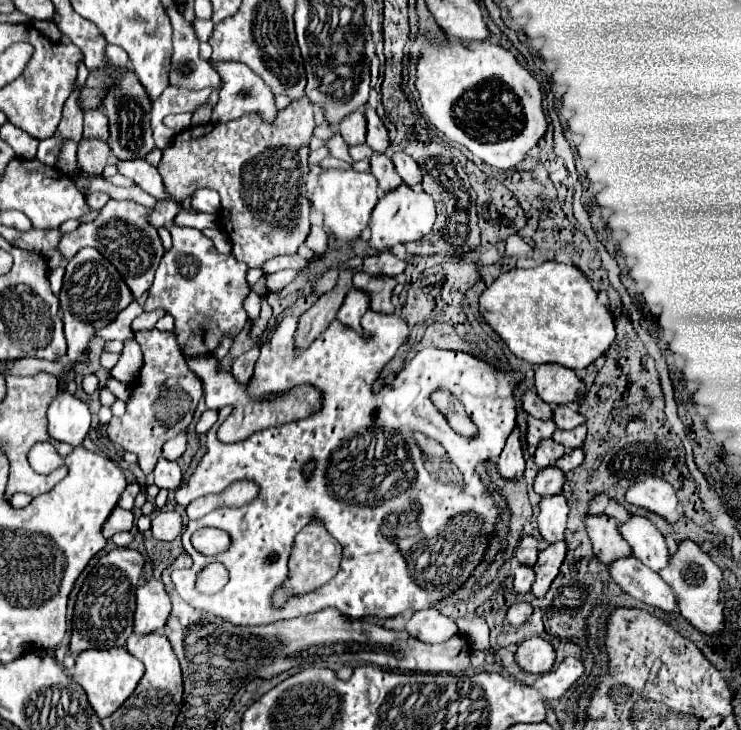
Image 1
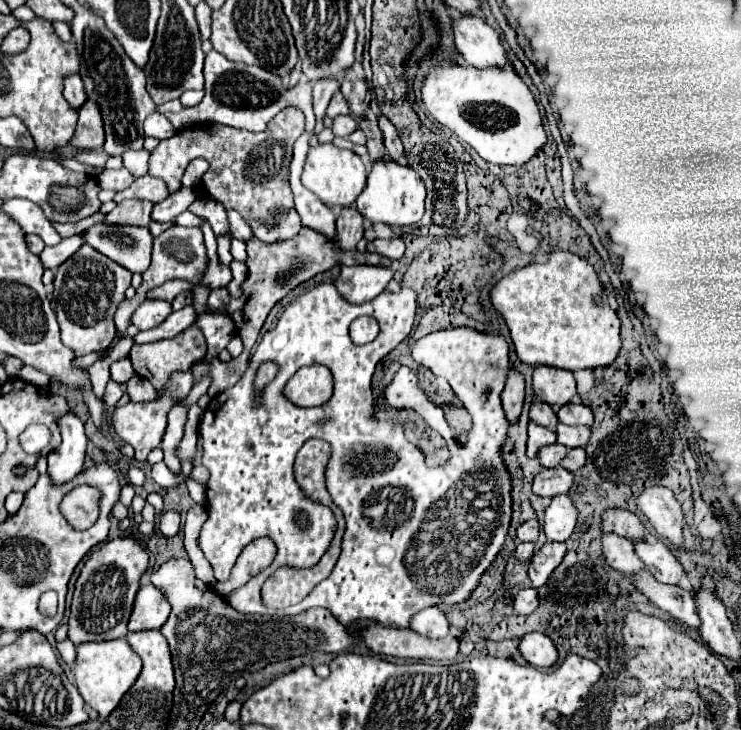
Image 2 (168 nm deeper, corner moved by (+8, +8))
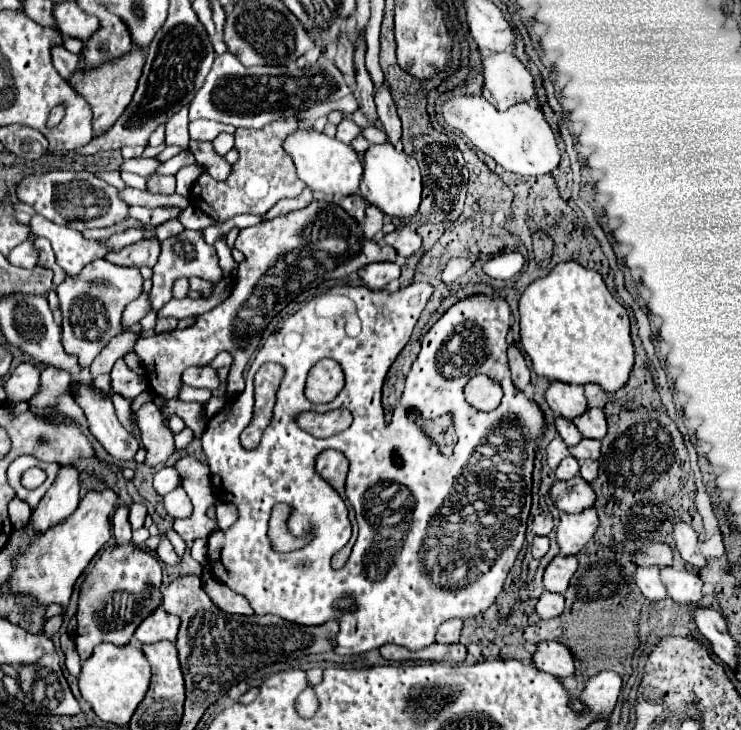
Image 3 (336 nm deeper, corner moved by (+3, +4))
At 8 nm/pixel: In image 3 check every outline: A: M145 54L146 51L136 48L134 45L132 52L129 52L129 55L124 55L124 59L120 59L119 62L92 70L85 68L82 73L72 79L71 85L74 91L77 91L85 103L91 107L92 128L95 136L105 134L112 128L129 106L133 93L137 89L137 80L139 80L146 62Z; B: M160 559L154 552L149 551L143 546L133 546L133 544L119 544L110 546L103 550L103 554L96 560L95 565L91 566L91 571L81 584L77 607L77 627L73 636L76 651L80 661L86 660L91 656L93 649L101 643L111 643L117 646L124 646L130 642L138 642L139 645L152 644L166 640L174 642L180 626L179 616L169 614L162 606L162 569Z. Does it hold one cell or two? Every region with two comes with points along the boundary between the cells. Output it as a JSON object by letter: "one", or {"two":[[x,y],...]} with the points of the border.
{"A":"one","B":{"two":[[161,605],[158,605],[137,625],[133,633],[133,639]]}}

